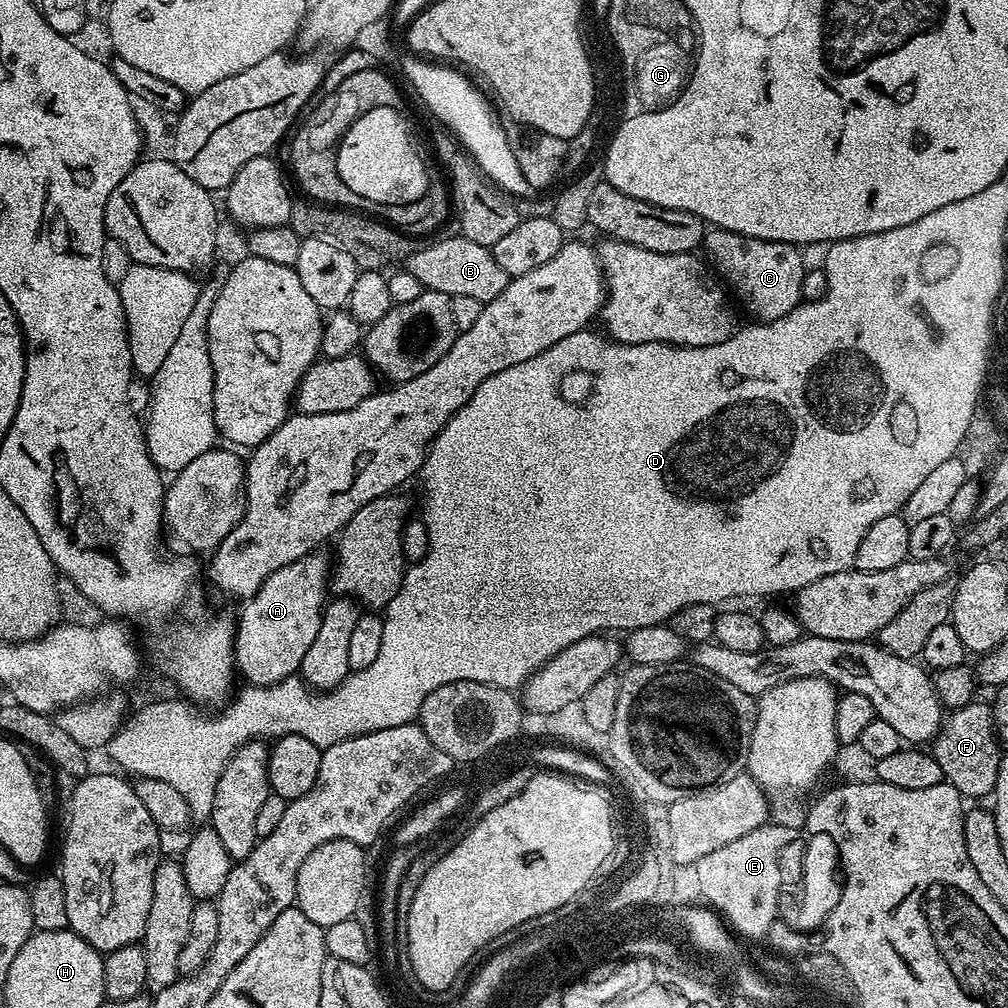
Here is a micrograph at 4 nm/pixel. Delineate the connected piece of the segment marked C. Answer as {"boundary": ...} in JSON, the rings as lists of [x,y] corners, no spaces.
{"boundary":[[[711,227],[705,231],[700,248],[709,267],[734,294],[738,294],[753,321],[777,320],[802,303],[802,278],[807,269],[797,245],[750,238],[736,231]]]}

